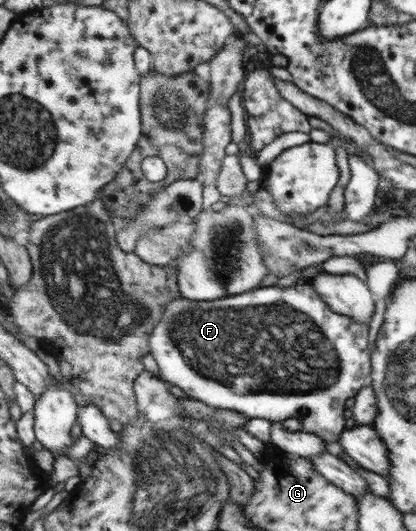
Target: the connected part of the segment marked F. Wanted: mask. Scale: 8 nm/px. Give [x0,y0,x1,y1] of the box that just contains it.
[151,281,372,443]

